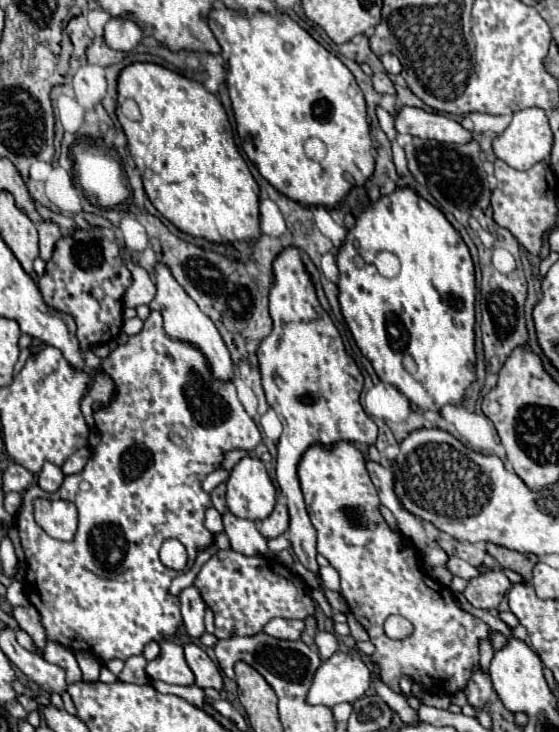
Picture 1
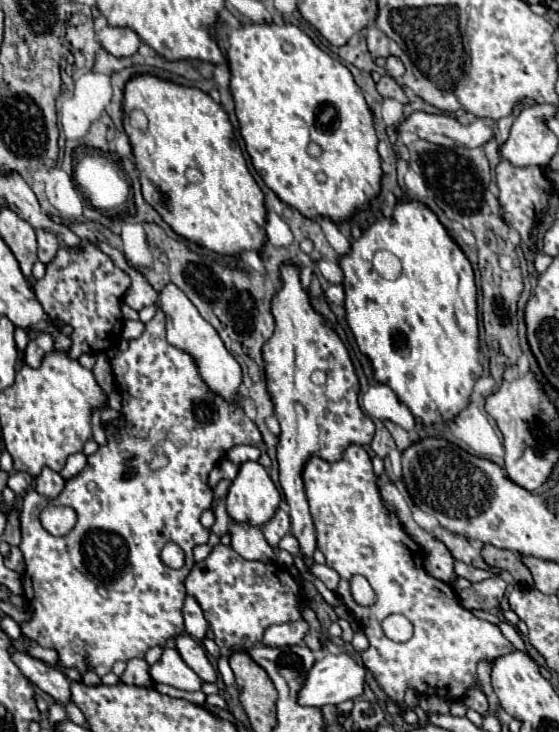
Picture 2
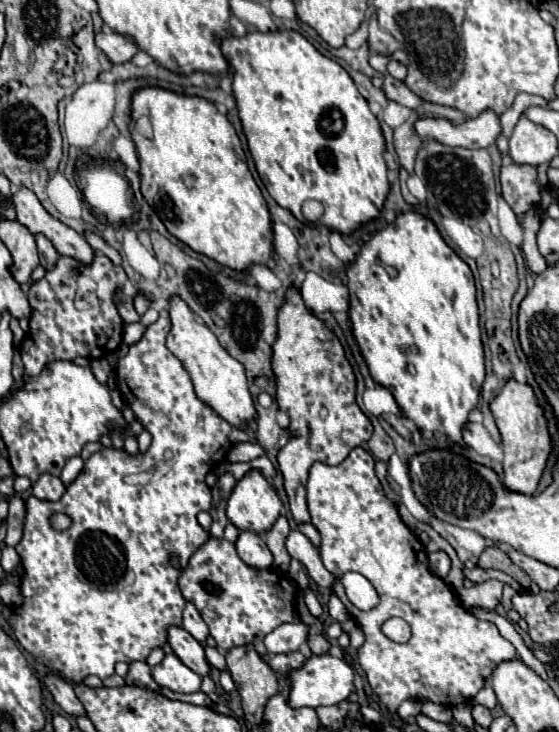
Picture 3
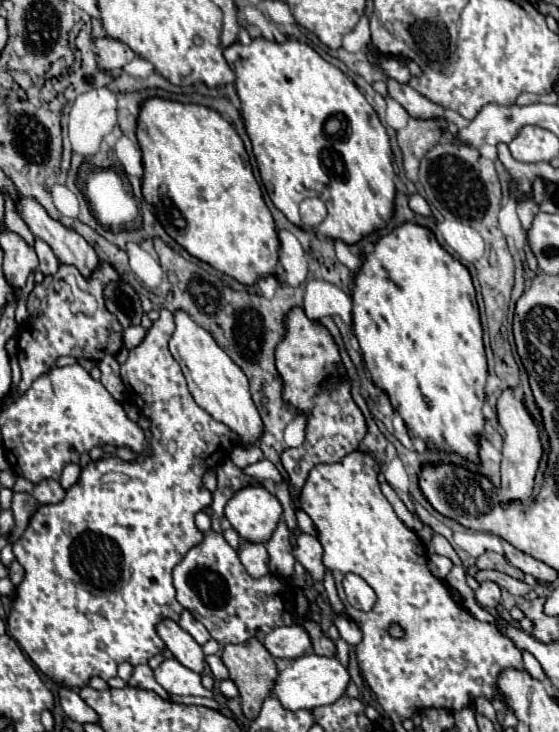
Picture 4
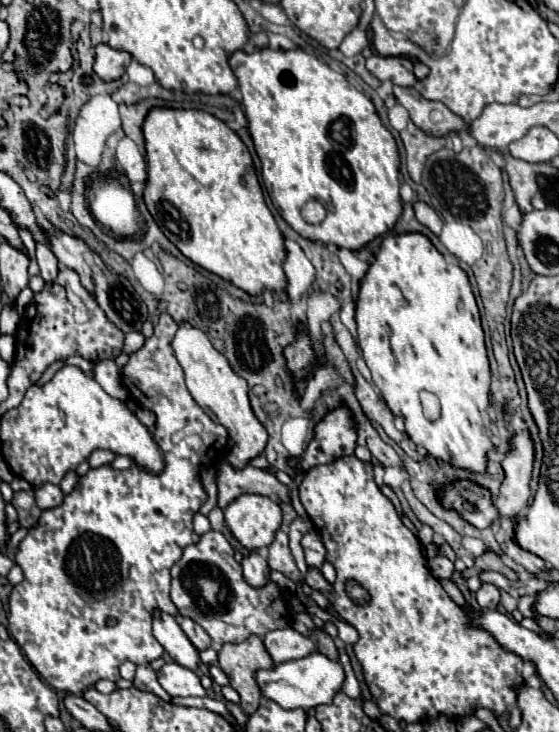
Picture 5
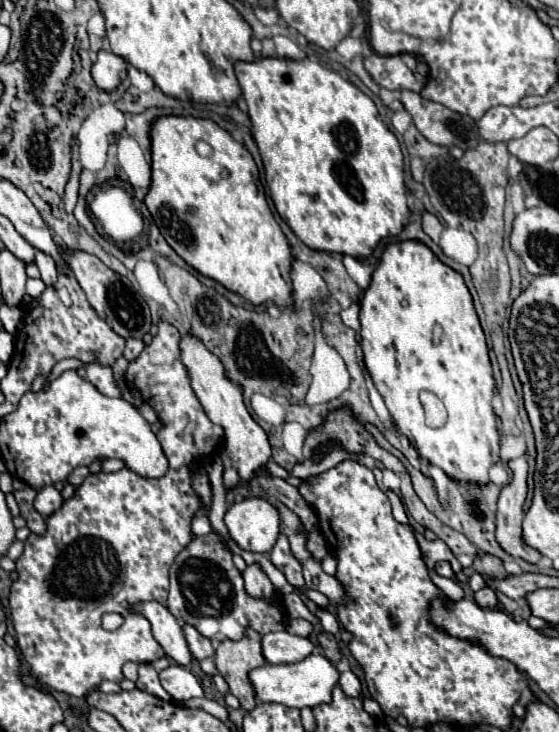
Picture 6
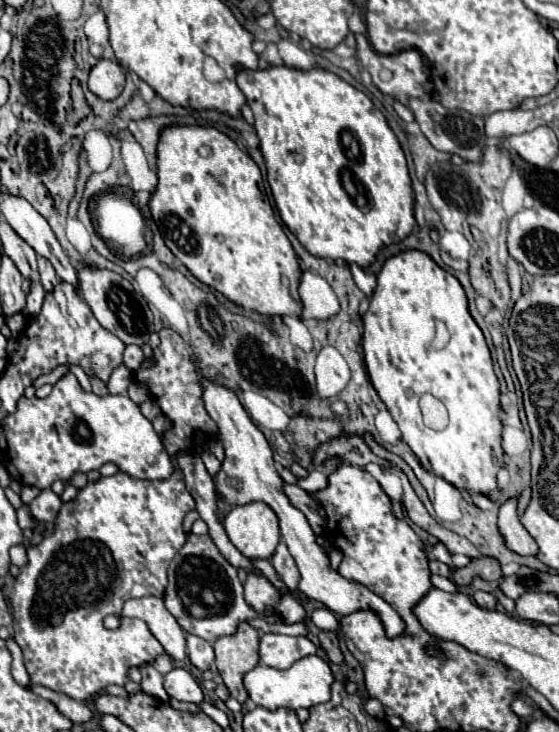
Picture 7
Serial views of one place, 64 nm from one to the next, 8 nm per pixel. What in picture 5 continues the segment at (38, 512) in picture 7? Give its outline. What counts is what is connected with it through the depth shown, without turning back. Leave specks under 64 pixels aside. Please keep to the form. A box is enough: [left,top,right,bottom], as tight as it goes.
[36,484,64,510]

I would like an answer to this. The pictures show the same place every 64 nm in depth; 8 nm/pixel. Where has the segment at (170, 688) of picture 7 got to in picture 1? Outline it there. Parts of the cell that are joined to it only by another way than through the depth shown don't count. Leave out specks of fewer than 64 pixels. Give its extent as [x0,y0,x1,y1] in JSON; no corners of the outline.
[146,640,194,686]

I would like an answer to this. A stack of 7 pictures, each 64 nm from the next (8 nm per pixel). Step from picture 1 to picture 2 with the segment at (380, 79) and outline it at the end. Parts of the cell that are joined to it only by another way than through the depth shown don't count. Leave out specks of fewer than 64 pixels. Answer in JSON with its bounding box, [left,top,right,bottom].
[376,76,410,104]

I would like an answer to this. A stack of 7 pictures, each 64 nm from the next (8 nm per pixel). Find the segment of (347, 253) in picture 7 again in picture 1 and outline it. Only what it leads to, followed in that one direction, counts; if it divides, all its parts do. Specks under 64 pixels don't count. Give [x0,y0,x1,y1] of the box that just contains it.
[208,8,376,208]

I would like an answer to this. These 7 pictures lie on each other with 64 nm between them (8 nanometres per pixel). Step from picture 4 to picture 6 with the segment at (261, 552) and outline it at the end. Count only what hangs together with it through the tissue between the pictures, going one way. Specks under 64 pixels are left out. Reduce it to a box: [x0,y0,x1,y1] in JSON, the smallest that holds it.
[244,564,276,600]

